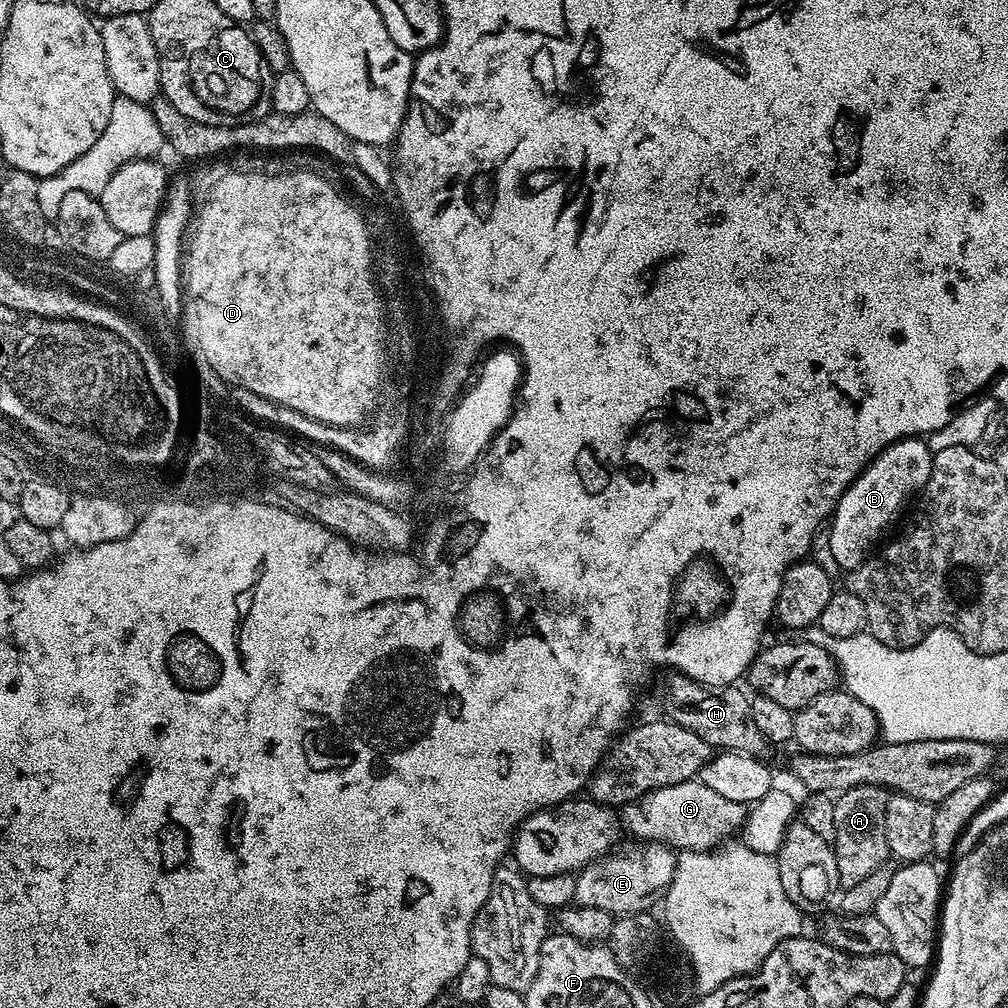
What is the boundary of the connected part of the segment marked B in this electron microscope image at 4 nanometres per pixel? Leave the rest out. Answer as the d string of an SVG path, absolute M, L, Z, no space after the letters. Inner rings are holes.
M923 439L897 440L878 453L871 464L856 477L856 481L844 491L836 504L836 511L830 517L832 529L826 536L830 554L834 554L834 562L838 562L841 570L857 568L868 559L877 547L876 539L883 534L884 527L899 514L900 507L927 484L932 473L933 455Z

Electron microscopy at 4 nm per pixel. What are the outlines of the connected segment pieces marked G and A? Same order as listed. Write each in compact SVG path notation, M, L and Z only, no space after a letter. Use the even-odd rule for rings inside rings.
M699 779L656 789L635 802L625 804L620 810L621 825L627 833L629 830L638 840L663 843L685 852L719 849L727 841L724 839L743 825L745 817L745 805L730 802L730 798L722 798L722 794L714 794L714 790L701 784Z
M873 784L851 788L835 797L834 806L834 838L831 842L835 849L837 862L837 878L841 889L855 886L874 874L889 859L890 853L886 842L886 826L884 825L884 803L889 793Z

